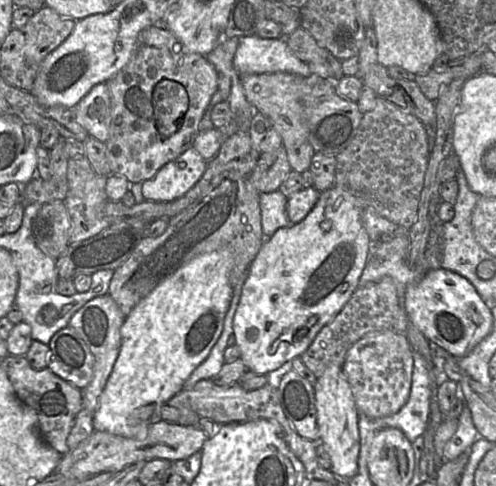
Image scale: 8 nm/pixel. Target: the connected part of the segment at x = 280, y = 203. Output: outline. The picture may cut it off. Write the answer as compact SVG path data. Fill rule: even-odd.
M279 190L260 193L261 226L266 238L292 224L287 215L287 201L288 198Z

